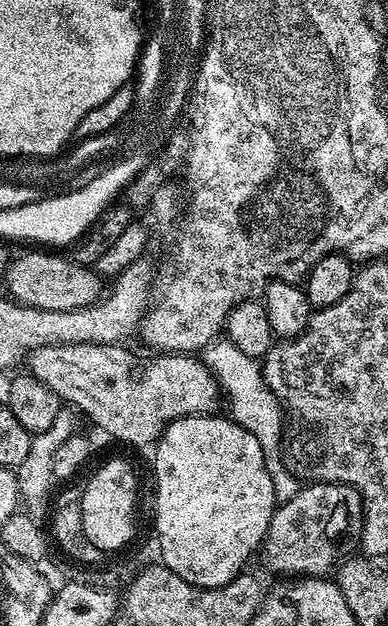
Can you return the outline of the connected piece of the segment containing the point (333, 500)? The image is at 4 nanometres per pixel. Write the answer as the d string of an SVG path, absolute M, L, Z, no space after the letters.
M316 480L313 486L301 485L293 498L280 502L268 525L268 537L262 543L262 555L280 576L328 576L353 553L352 544L359 539L364 526L364 500L354 486Z

